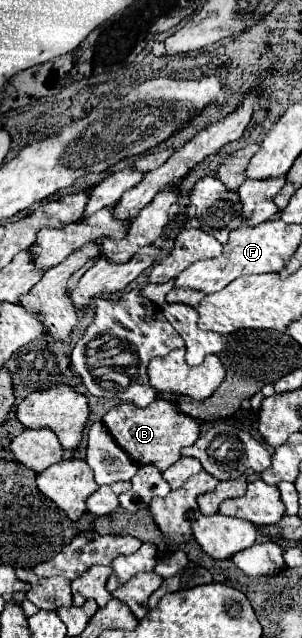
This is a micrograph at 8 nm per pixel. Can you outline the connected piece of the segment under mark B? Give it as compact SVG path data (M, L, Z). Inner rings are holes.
M154 400L146 408L132 406L132 402L124 402L118 408L108 410L104 416L104 426L116 440L116 444L128 452L140 466L156 466L160 472L170 468L174 462L180 460L180 450L192 446L198 440L200 426L194 418L180 414L174 402L168 400Z

